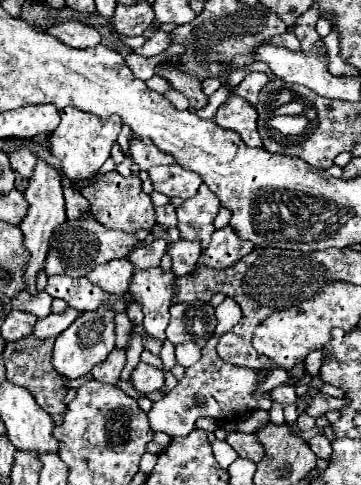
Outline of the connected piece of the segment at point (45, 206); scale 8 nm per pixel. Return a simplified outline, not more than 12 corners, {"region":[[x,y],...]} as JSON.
{"region":[[36,163],[20,223],[30,251],[24,291],[38,293],[50,237],[66,221],[60,173]]}

